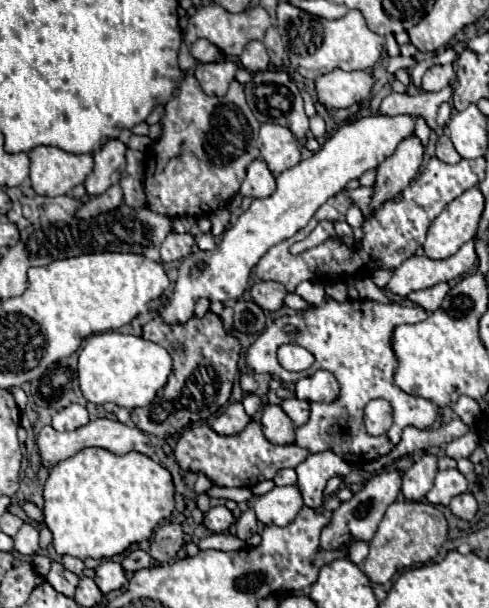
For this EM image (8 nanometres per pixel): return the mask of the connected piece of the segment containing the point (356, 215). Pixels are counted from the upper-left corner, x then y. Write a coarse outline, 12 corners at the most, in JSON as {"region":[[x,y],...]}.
{"region":[[351,205],[346,222],[352,227],[354,244],[363,237],[364,217],[361,210]]}

